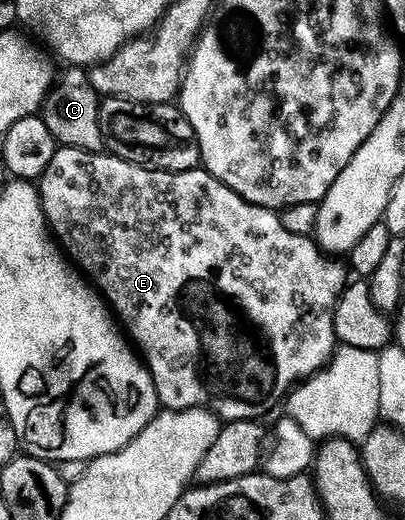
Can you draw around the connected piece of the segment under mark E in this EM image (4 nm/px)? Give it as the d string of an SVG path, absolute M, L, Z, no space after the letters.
M60 146L54 156L50 156L50 164L46 164L44 173L38 179L38 189L44 219L48 221L53 239L62 247L63 253L83 271L87 281L98 288L127 337L138 347L142 361L154 380L157 403L163 409L185 410L206 406L229 422L243 418L259 419L264 416L260 414L266 413L276 401L279 403L297 383L308 379L331 361L338 347L332 313L336 311L336 301L349 281L349 271L343 261L329 256L311 237L294 236L294 232L286 232L275 209L247 202L238 196L238 192L219 182L203 168L151 170L148 166L128 162L117 154L69 146Z

